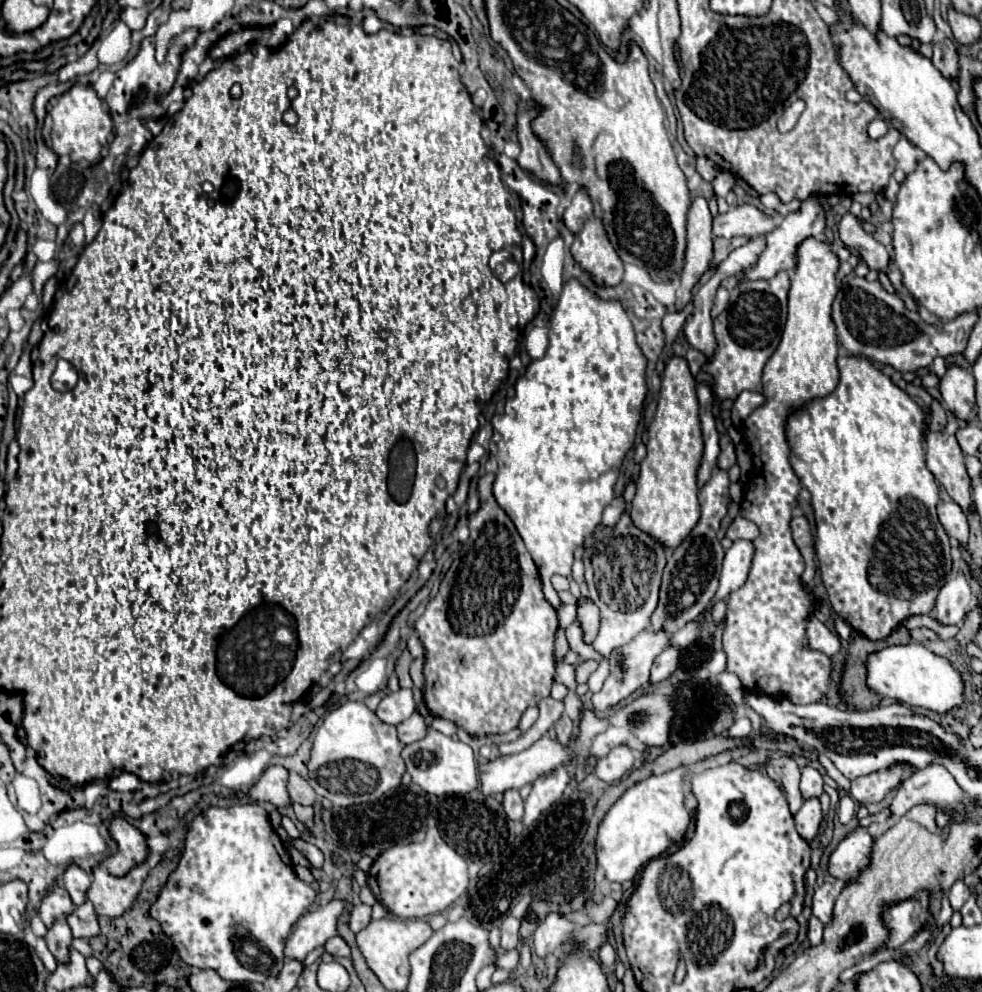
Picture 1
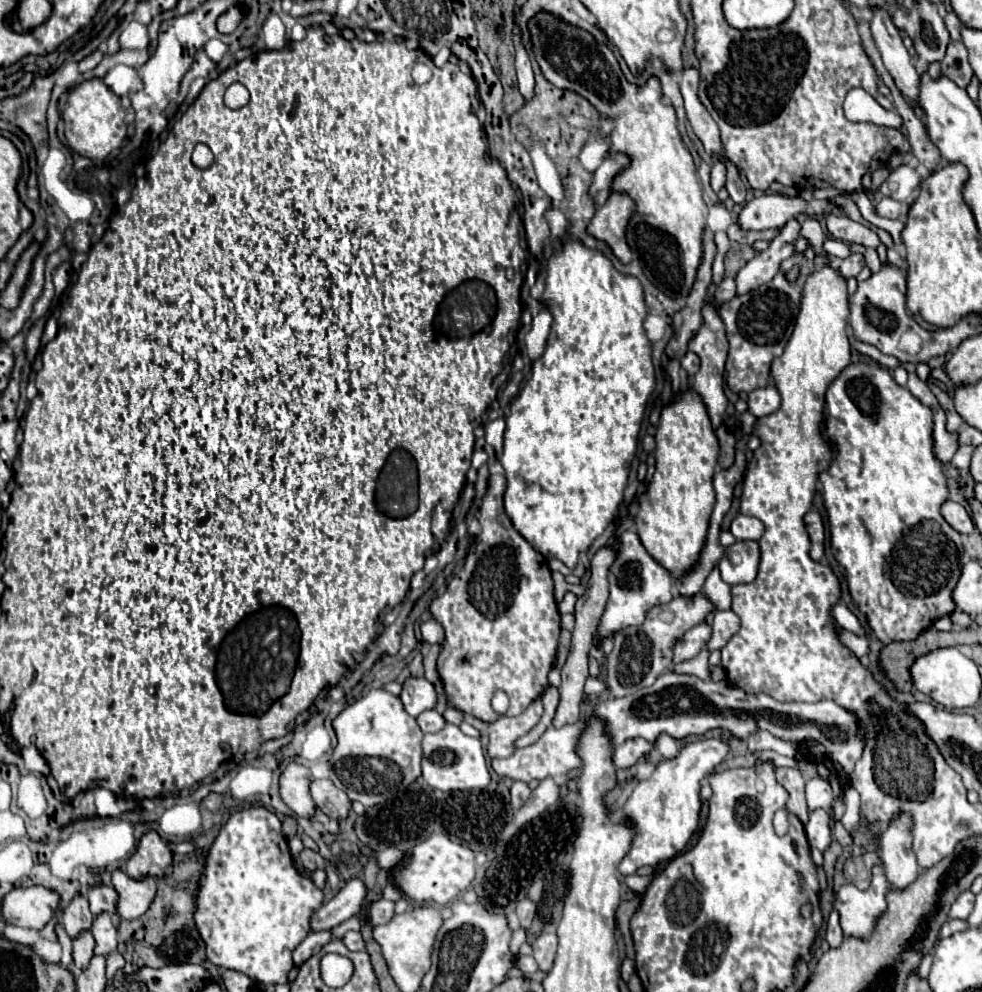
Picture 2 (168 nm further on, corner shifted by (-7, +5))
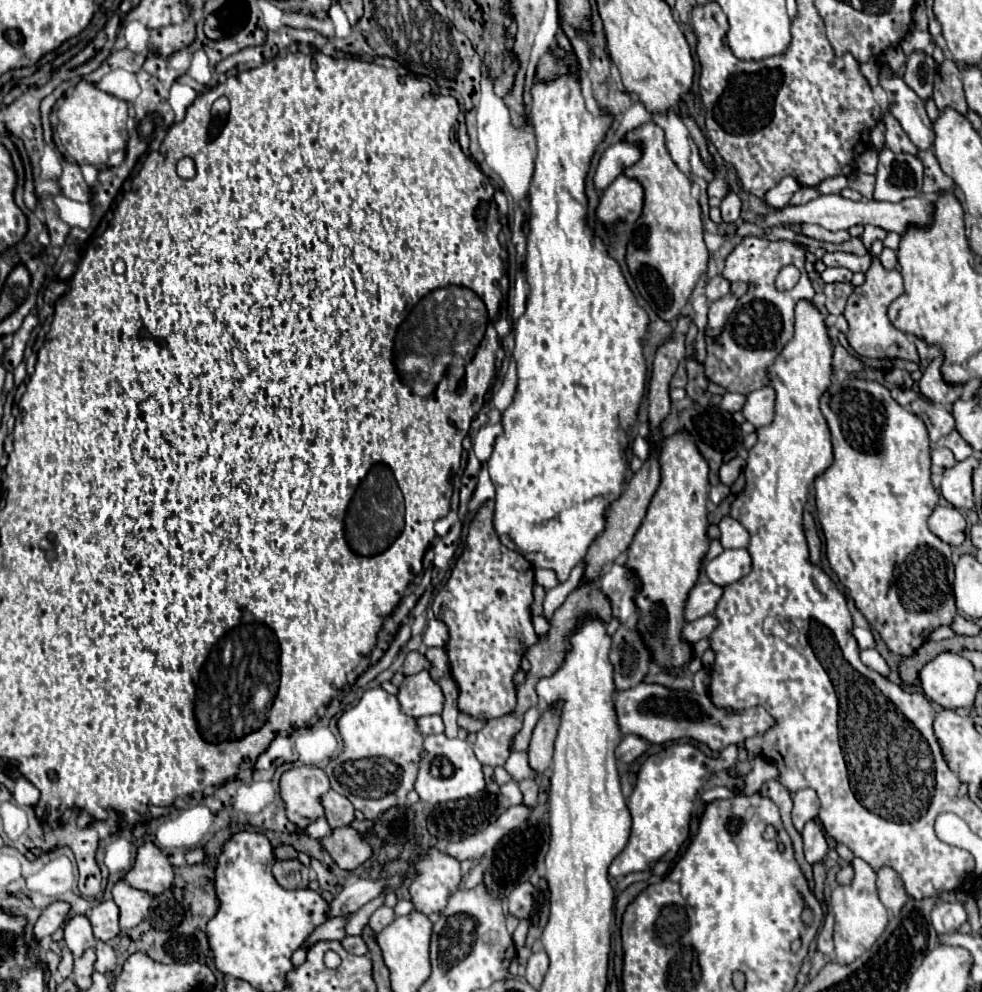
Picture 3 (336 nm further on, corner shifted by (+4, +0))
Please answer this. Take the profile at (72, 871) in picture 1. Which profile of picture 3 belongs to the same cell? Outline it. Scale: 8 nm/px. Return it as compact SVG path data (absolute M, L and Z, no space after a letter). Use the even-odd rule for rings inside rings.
M114 900L98 902L88 912L88 920L90 920L94 936L98 940L108 942L110 938L114 938L120 932L120 928L118 928L118 906L114 904Z

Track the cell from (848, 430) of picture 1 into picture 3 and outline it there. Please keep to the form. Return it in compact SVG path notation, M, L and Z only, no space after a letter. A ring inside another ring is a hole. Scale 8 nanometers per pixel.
M848 378L842 384L832 384L820 398L820 410L828 422L828 428L832 432L832 444L834 444L834 462L832 466L822 472L816 480L814 480L814 490L816 490L816 508L818 508L818 520L826 538L826 558L830 562L830 568L836 572L838 580L850 590L850 598L854 600L856 608L864 614L864 618L868 620L868 624L880 634L880 638L884 640L884 644L888 646L890 652L898 654L898 656L912 656L916 648L920 648L930 632L942 624L950 624L954 614L956 614L956 606L954 606L954 592L952 592L952 580L954 580L954 566L950 562L950 546L946 542L942 542L938 536L934 536L926 524L928 516L932 514L932 510L938 504L940 494L934 490L932 482L930 482L930 440L928 440L928 432L924 422L910 410L902 408L892 396L890 390L880 384L880 382L872 382L872 380L862 380L862 378Z

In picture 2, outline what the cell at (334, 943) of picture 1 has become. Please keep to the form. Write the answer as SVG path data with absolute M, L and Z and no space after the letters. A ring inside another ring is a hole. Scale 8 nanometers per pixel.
M349 931L349 933L345 933L343 943L347 945L349 951L365 951L365 941L363 941L363 937L361 937L359 931Z

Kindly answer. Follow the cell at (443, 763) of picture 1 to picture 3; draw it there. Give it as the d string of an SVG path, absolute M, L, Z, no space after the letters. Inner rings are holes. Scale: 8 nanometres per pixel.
M434 734L424 738L424 756L418 766L416 778L416 792L426 802L448 802L460 800L466 796L474 796L476 792L484 790L484 774L482 764L474 756L472 746L460 738L448 738L446 734Z

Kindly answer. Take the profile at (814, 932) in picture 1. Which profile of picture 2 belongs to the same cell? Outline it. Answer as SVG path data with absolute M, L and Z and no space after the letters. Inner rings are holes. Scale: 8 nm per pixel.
M831 911L831 915L829 915L825 939L827 939L827 943L829 943L831 947L839 947L839 945L843 943L843 931L841 931L841 925L839 925L839 915L837 915L837 911Z

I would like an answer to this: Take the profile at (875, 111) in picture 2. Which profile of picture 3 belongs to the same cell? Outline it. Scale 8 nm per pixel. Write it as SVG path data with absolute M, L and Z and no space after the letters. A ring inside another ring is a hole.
M878 122L878 126L872 132L872 144L874 144L876 150L882 150L884 148L884 136L886 136L886 124L884 122Z

